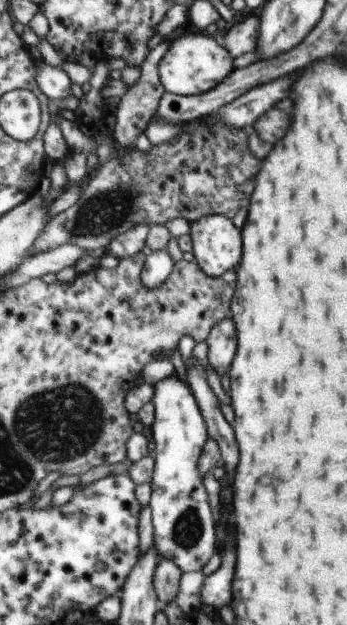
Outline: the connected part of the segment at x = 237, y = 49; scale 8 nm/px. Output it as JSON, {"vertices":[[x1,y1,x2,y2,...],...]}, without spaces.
{"vertices":[[250,16,245,21,234,25,222,39,234,58,240,58,248,52,258,50,260,46,261,16]]}

